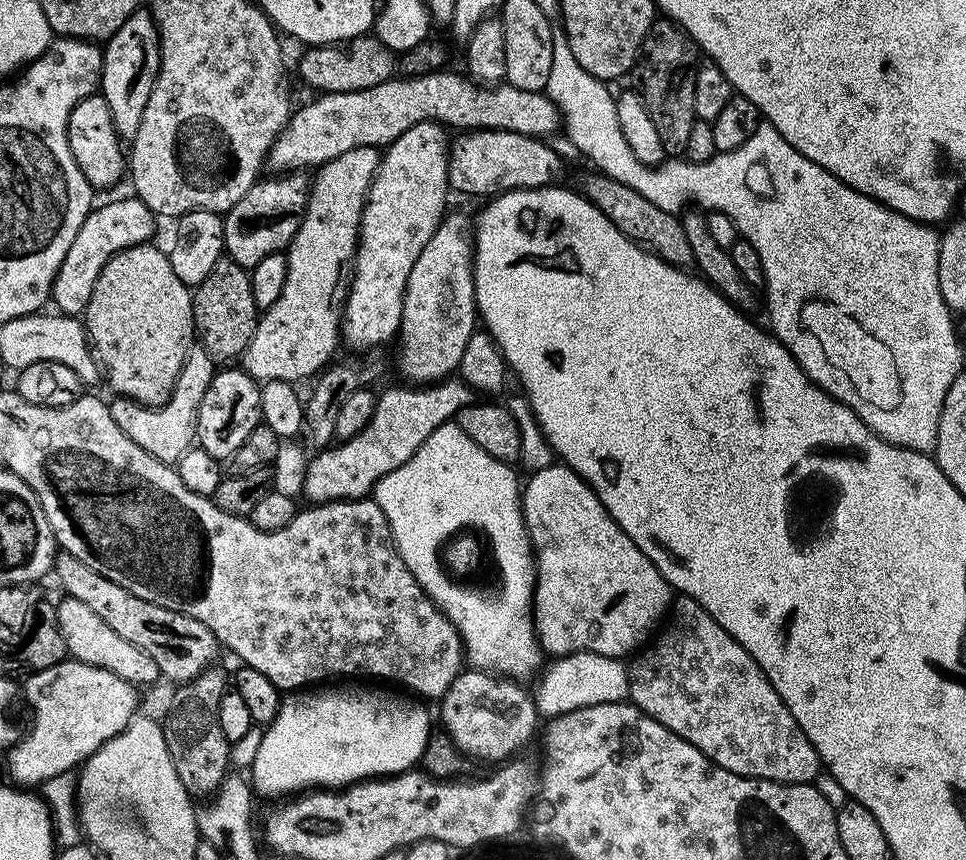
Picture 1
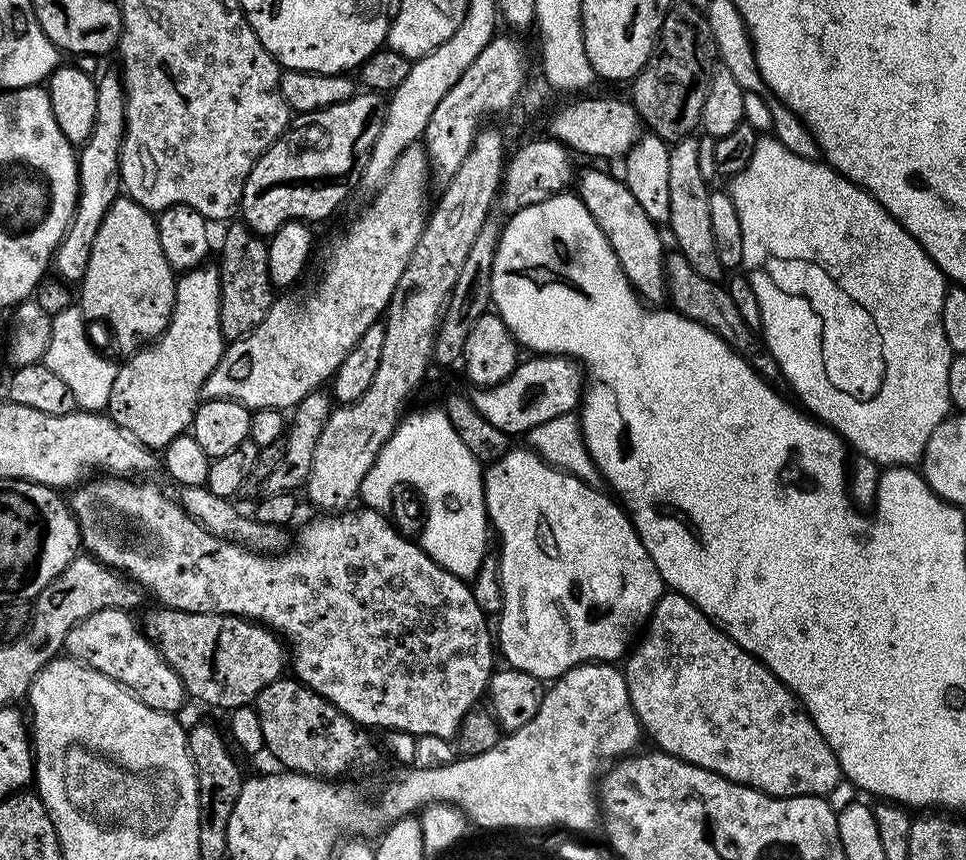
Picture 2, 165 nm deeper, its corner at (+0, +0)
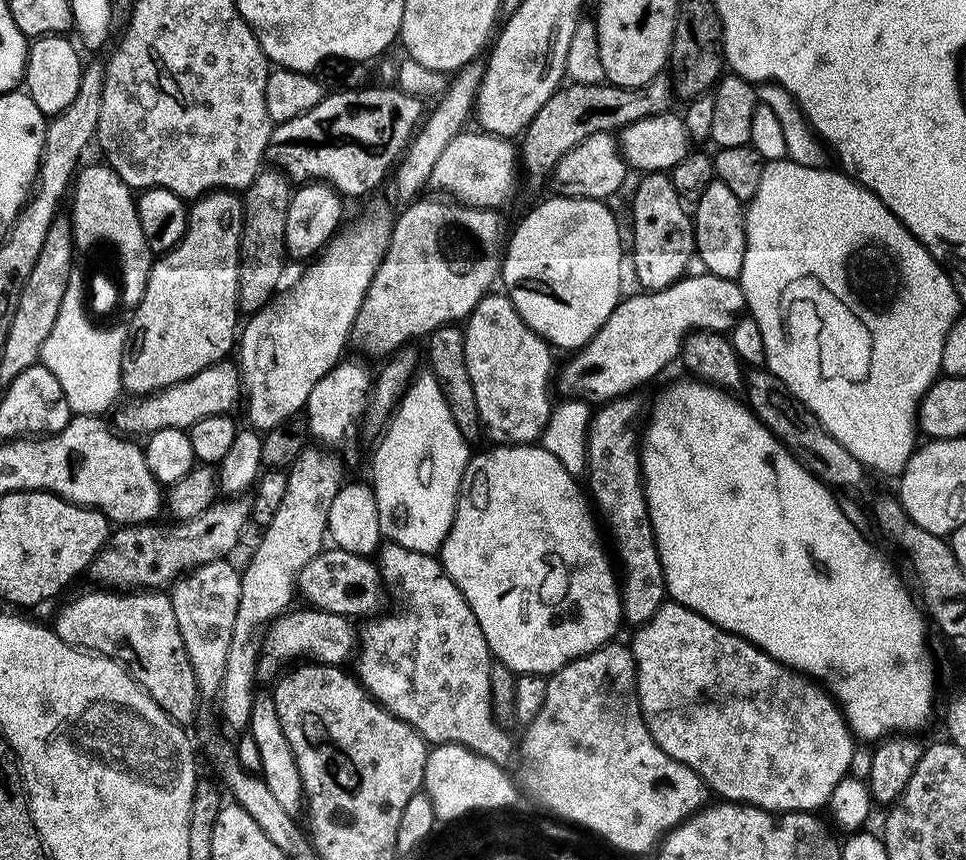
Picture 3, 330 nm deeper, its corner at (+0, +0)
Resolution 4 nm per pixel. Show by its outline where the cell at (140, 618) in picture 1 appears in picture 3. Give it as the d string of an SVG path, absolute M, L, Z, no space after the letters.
M304 606L301 612L294 611L288 610L277 616L263 633L262 651L258 657L258 668L263 675L265 672L275 677L285 666L303 660L344 666L348 659L348 663L353 659L358 648L358 632L355 627L352 629L353 621L349 617L330 614L311 606Z

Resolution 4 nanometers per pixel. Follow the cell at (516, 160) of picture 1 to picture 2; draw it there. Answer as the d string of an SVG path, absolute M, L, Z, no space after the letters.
M592 168L584 171L576 180L576 194L580 201L590 210L594 222L598 222L598 230L606 234L610 242L610 250L618 258L618 266L622 266L622 274L630 282L641 300L652 306L660 306L666 300L666 281L664 265L666 263L666 247L660 237L657 221L642 210L640 203L635 200L632 192L619 177L618 179L602 170Z

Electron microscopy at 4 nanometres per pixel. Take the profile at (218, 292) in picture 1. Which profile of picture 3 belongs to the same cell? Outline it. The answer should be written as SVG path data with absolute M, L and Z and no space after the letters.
M268 166L257 172L254 182L250 182L250 186L243 189L244 225L240 235L240 269L238 270L240 283L238 308L241 313L259 313L265 307L263 304L275 294L276 287L284 276L286 214L293 191L293 181L275 166Z

